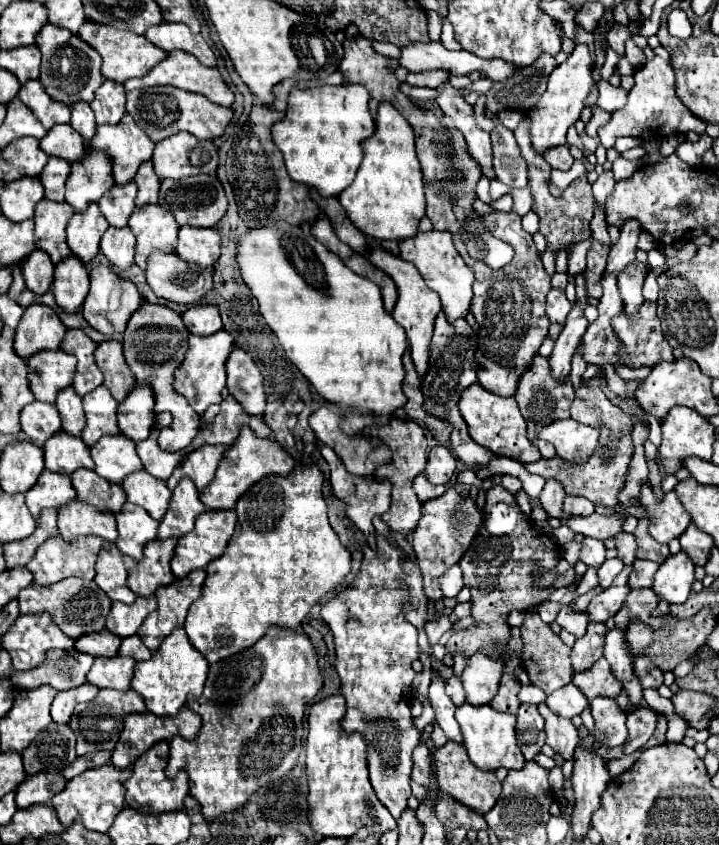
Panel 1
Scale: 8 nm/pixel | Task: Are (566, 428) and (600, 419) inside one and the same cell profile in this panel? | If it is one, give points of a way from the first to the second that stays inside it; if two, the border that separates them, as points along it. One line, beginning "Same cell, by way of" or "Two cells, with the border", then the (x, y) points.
Two cells, with the border (557, 456), (565, 459), (570, 464), (583, 464), (589, 461), (597, 448), (600, 431), (570, 418)

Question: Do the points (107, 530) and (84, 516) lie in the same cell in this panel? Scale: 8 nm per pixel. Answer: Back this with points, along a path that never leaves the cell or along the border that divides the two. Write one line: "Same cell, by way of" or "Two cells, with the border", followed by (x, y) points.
Same cell, by way of (96, 527)

